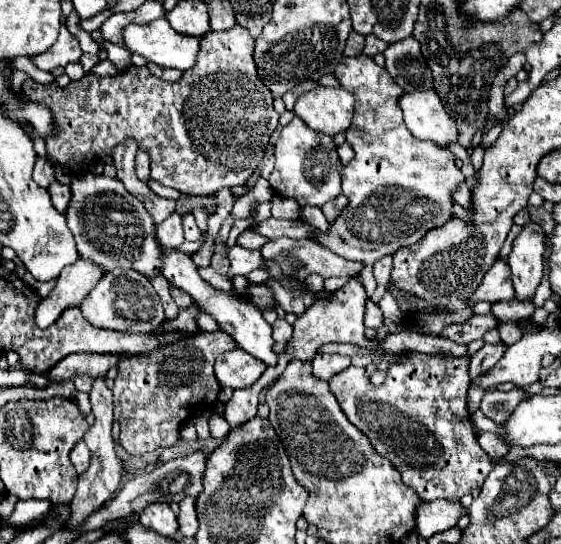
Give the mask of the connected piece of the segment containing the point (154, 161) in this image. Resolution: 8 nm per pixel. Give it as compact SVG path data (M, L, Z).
M235 25L233 29L221 33L203 35L195 67L183 71L181 81L175 83L167 83L151 75L147 67L129 67L115 77L87 73L83 79L71 81L63 89L55 83L41 85L27 79L23 83L23 93L31 101L41 101L51 107L55 123L61 131L59 135L45 141L47 153L57 163L67 165L71 175L79 175L83 169L87 171L95 161L101 159L101 153L111 153L113 147L123 139L135 137L139 149L151 155L151 177L155 181L187 195L213 195L223 187L247 183L265 155L271 133L279 125L277 111L273 109L273 95L257 75L253 47L255 43L249 31L241 25Z

